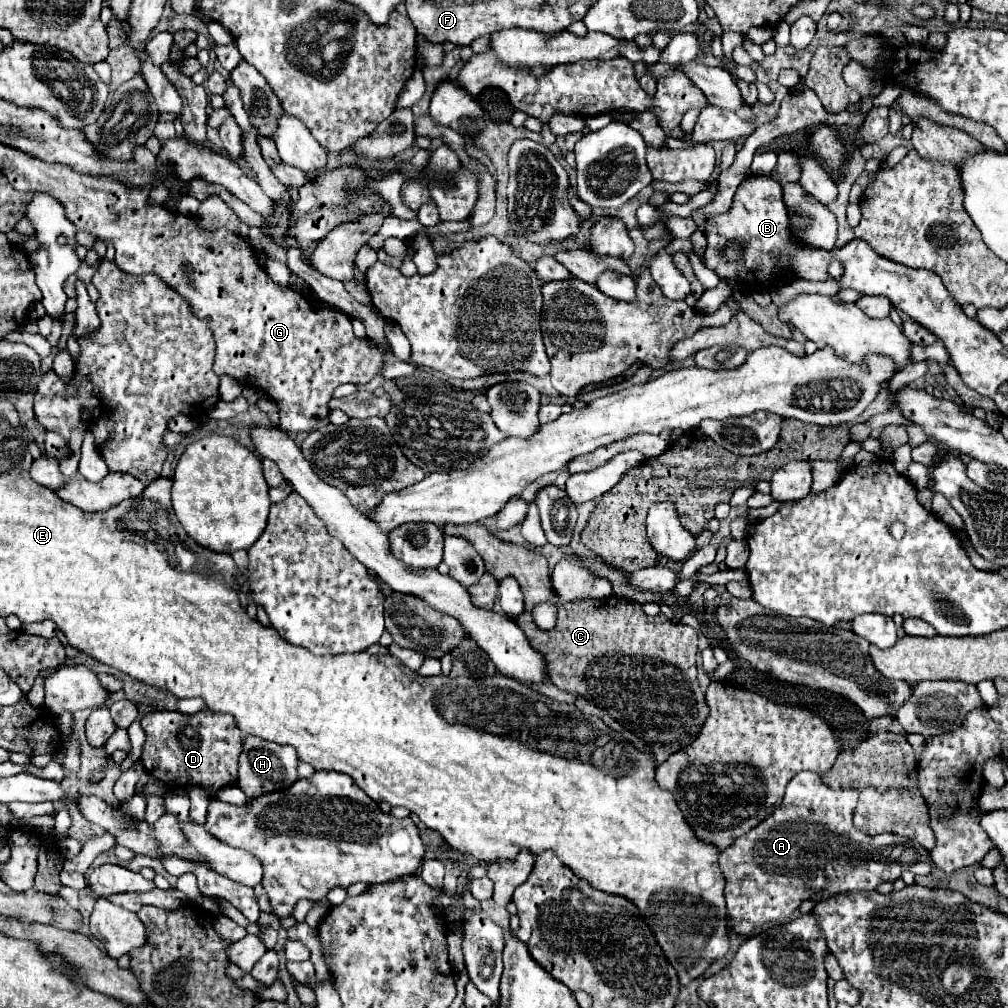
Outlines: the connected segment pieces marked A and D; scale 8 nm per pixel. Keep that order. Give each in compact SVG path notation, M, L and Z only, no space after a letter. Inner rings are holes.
M800 771L786 787L786 795L770 819L722 851L720 869L726 877L728 923L734 933L750 935L768 921L786 921L804 899L822 901L846 891L876 889L884 881L896 881L902 871L930 875L932 859L914 839L894 833L866 835L852 825L852 809L858 793L834 791L812 771ZM798 863L804 875L798 873Z
M206 707L198 713L184 715L178 711L152 711L146 713L140 721L146 741L142 747L140 761L144 769L160 783L168 783L172 789L190 789L190 787L202 787L208 797L216 797L216 793L222 787L228 787L230 783L238 781L238 755L242 753L242 731L236 725L236 719L228 713L220 711L208 711Z

